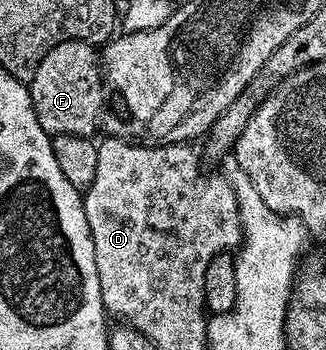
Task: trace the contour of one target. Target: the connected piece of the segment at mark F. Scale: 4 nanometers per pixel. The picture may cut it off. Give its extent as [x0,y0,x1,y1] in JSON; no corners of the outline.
[28,40,107,138]

